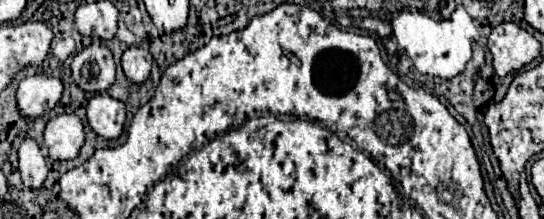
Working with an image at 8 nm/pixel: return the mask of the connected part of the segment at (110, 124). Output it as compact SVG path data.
M95 94L87 104L87 120L91 130L103 138L119 138L125 124L125 104L109 94Z

